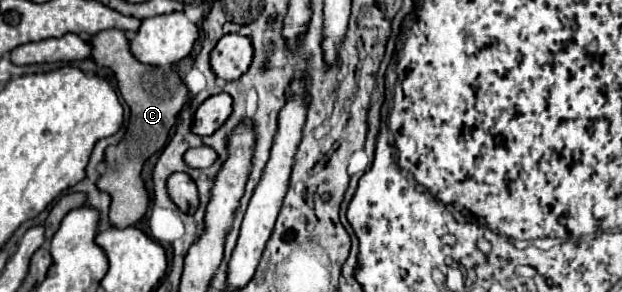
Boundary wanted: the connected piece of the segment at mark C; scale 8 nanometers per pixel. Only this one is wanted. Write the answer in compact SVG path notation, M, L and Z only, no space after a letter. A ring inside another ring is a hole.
M121 29L99 31L97 35L93 35L91 45L93 45L91 57L95 59L97 65L105 65L115 73L121 95L125 103L131 107L131 125L127 127L123 141L113 149L107 149L105 153L107 173L97 181L97 187L111 195L111 213L109 213L111 223L123 229L135 225L147 213L149 191L145 189L145 181L141 179L141 169L153 153L165 147L169 131L175 125L179 111L189 99L188 89L177 73L165 73L161 67L149 67L137 61ZM153 79L155 79L155 95L153 95Z

